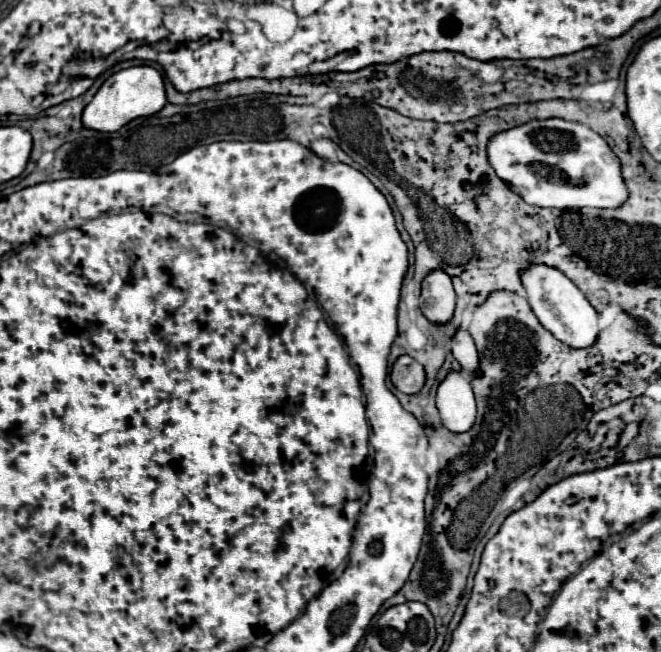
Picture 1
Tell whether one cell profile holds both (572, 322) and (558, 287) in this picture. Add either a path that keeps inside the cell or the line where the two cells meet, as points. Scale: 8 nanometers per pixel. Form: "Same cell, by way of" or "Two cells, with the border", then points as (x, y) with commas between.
Same cell, by way of (567, 302)

